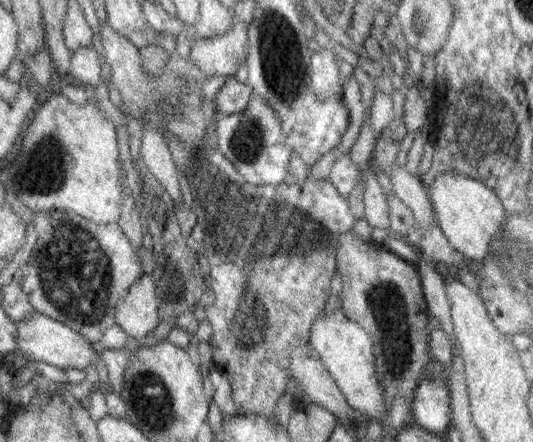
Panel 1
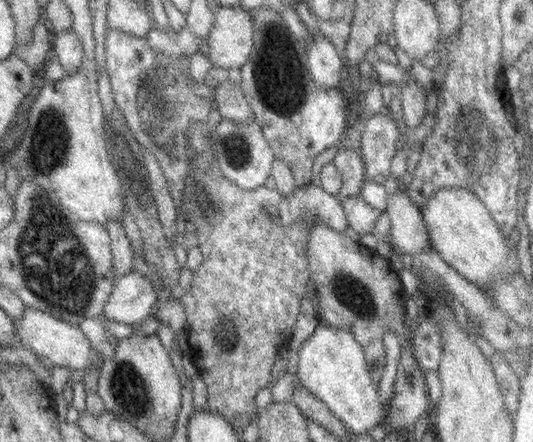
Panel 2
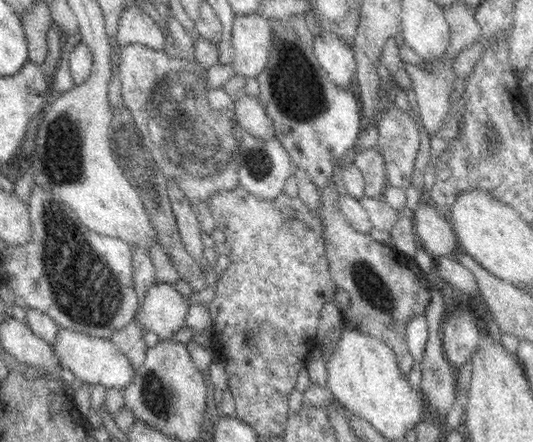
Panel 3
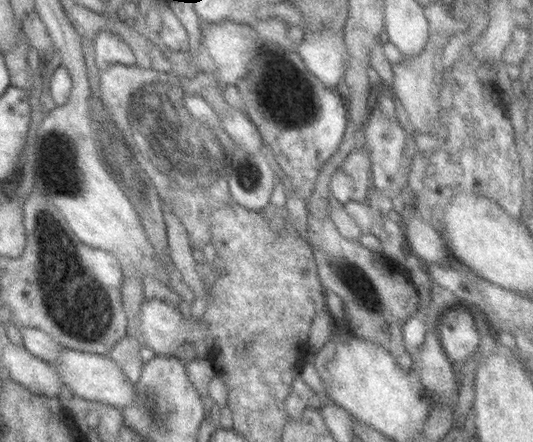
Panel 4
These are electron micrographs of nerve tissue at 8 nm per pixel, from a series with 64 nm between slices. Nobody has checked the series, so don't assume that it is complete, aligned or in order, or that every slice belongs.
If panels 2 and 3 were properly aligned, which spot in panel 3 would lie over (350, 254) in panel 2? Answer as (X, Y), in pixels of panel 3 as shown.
(373, 252)

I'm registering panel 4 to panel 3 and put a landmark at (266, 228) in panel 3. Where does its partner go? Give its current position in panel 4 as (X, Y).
(254, 238)

